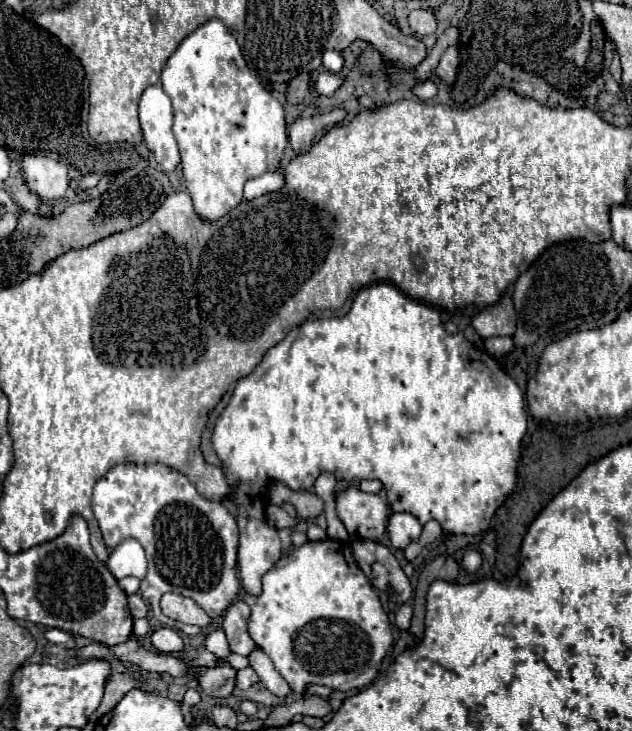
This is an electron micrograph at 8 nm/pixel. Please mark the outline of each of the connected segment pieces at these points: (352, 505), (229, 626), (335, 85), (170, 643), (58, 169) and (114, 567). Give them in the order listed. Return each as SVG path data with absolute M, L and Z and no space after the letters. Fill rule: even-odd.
M350 486L336 494L336 512L350 534L380 540L386 532L388 510L378 494L368 494Z
M236 600L234 604L230 604L230 608L224 614L224 632L234 654L248 656L256 648L254 640L248 634L248 618L250 608L244 600Z
M322 72L318 78L316 78L316 84L314 84L314 90L320 94L320 96L332 96L340 86L342 86L342 78L338 74L332 74L332 72Z
M162 626L162 628L154 630L150 640L152 640L152 646L158 652L164 652L164 654L178 654L178 652L182 652L182 646L184 646L178 632L168 628L168 626Z
M25 154L20 160L22 180L32 194L56 200L62 198L68 188L68 168L48 156Z
M124 540L120 546L116 546L110 552L106 566L116 580L126 578L126 576L144 578L144 574L146 574L144 548L136 540Z

